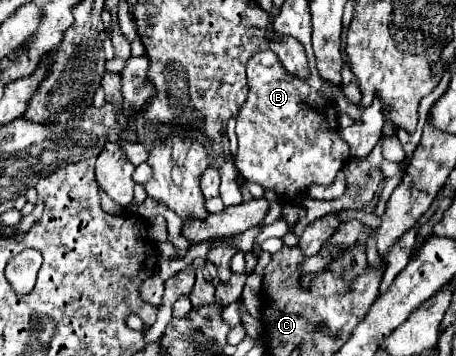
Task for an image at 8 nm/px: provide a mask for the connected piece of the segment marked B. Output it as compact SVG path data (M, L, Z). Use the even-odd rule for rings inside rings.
M307 47L309 77L299 79L285 73L273 51L259 51L247 63L249 95L237 117L237 155L235 167L245 181L255 181L263 189L273 189L289 201L297 201L311 183L331 185L335 175L349 161L349 147L341 141L335 107L319 97L321 89L333 89L323 83L315 69L315 55Z

